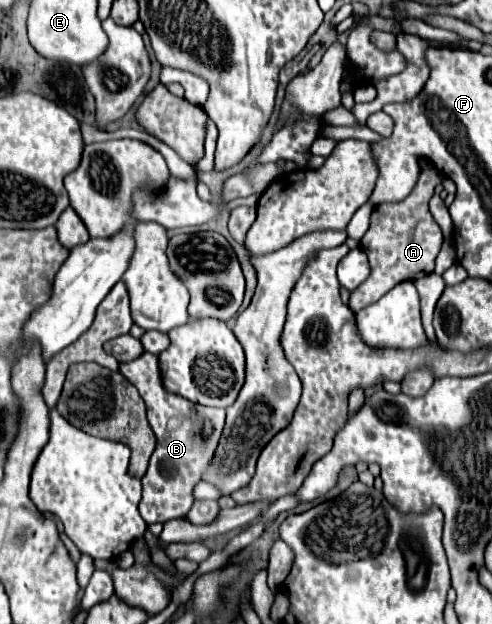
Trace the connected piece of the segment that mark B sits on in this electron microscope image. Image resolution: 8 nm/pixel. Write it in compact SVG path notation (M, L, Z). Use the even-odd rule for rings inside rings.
M144 353L130 363L120 363L120 373L138 389L140 397L144 399L148 423L156 435L156 449L150 457L148 471L142 477L140 515L148 525L184 517L194 503L192 489L200 481L200 475L210 463L210 457L214 455L214 449L222 435L226 411L196 405L192 401L186 401L184 397L168 393L162 387L156 355ZM208 423L210 427L206 427Z

